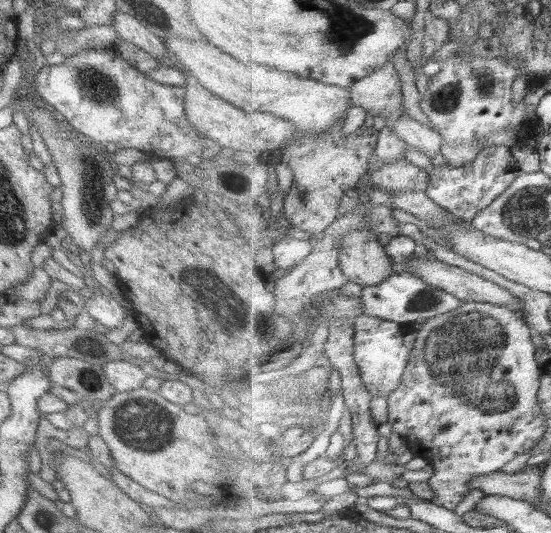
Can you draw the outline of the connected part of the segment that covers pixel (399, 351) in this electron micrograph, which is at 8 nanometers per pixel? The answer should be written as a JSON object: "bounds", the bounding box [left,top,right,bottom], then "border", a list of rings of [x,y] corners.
{"bounds":[353,315,411,399],"border":[[[360,315],[353,320],[355,329],[354,357],[360,368],[364,383],[373,397],[389,399],[403,380],[411,359],[411,350],[404,343],[404,331],[398,323],[370,315]]]}

